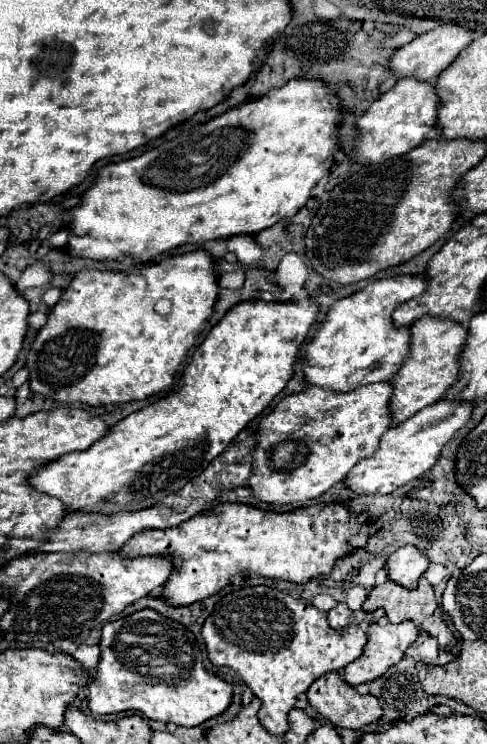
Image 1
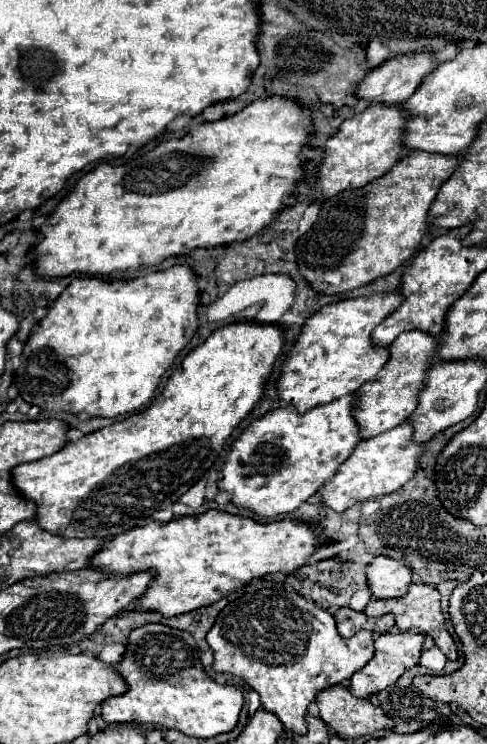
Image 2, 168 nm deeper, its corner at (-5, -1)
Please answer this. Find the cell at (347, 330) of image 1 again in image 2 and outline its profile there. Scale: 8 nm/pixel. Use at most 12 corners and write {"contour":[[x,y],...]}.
{"contour":[[401,292],[323,306],[283,364],[279,400],[303,414],[387,364],[371,332]]}

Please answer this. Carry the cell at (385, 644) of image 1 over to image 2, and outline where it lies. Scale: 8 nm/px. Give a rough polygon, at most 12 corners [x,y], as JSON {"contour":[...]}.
{"contour":[[385,632],[375,656],[349,680],[367,698],[419,662],[425,638]]}

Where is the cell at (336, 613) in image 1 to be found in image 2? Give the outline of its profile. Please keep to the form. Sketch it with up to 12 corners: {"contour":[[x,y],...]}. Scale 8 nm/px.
{"contour":[[351,608],[335,612],[337,630],[351,638],[363,628],[373,630],[373,618]]}

